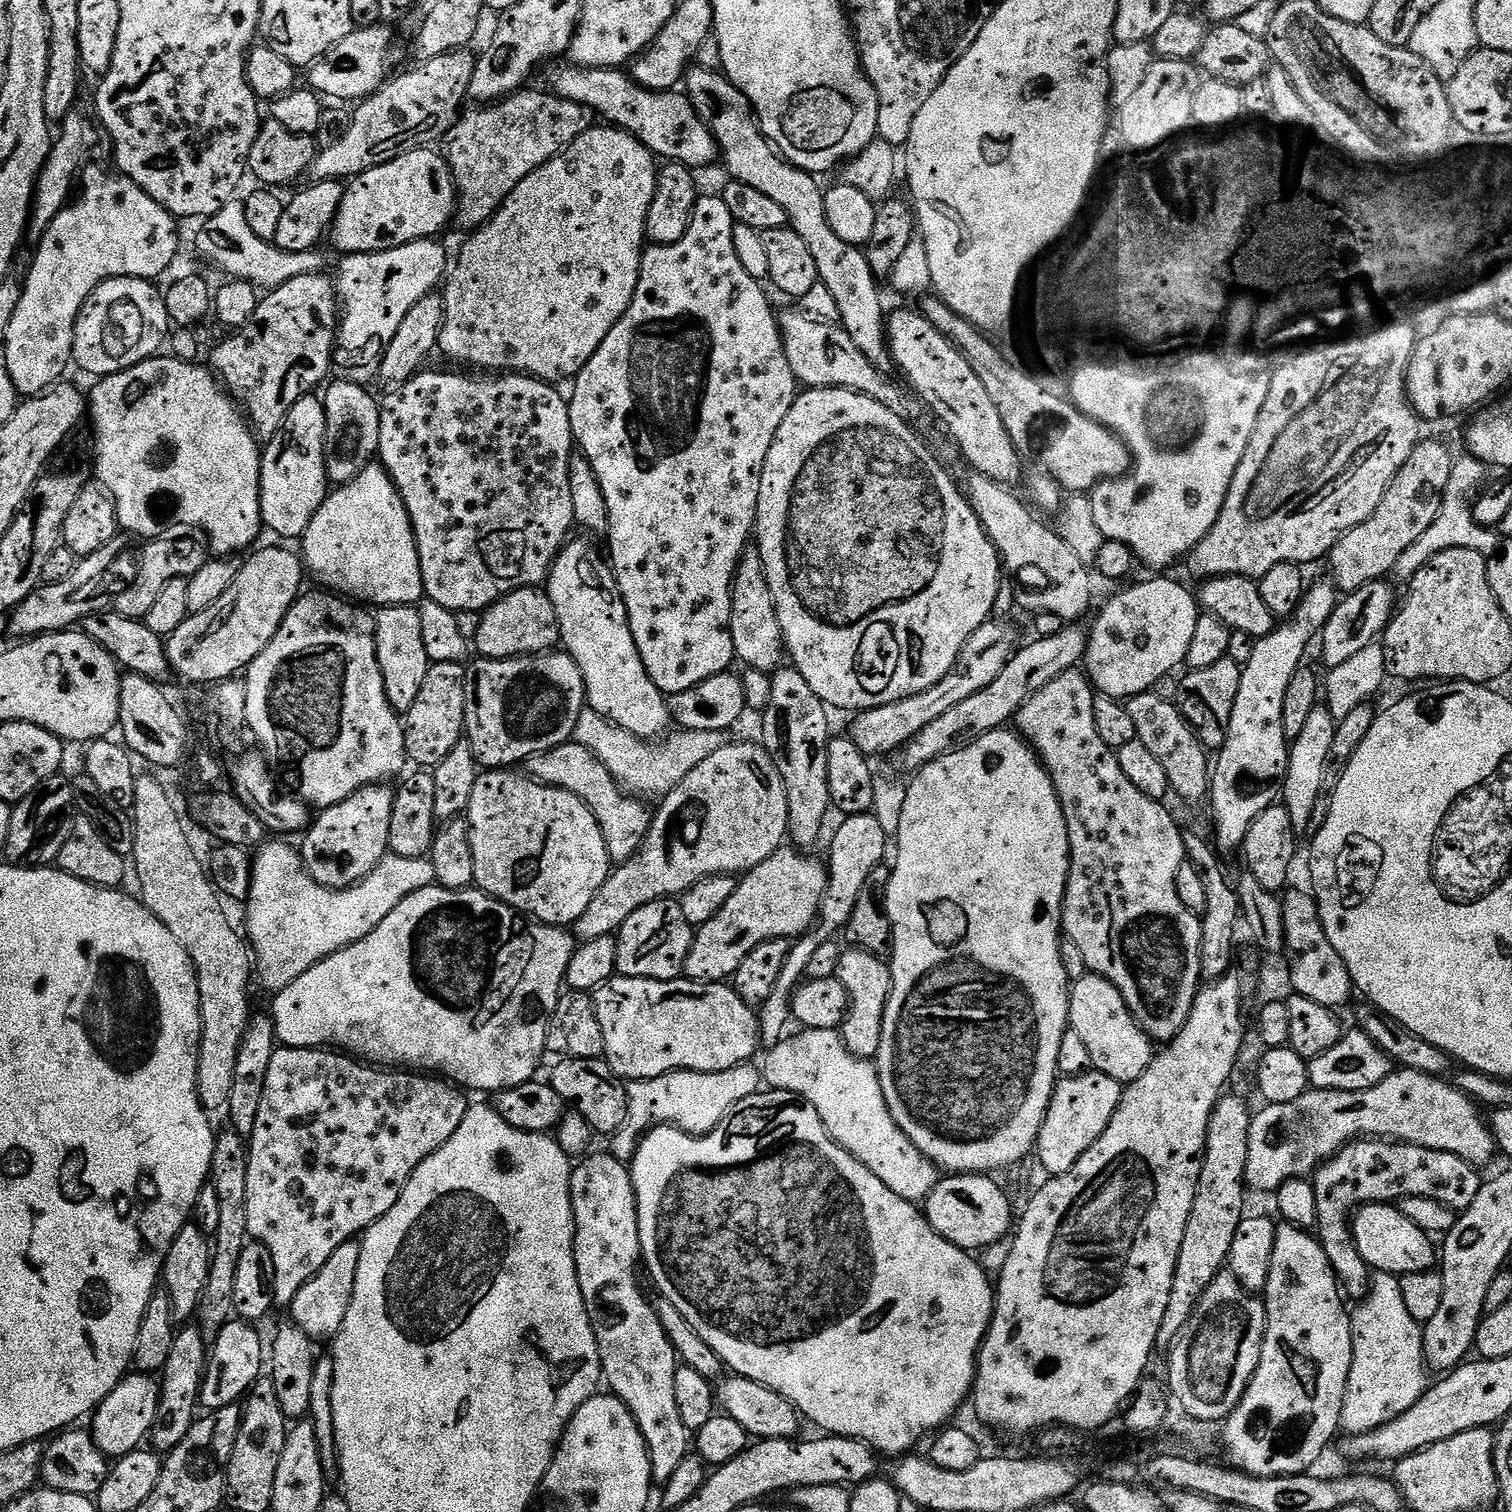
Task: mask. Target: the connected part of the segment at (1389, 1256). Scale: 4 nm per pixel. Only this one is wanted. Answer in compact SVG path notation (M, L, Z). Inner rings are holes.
M1391 1203L1365 1204L1353 1215L1350 1223L1358 1254L1368 1263L1369 1269L1401 1277L1415 1272L1430 1272L1437 1267L1438 1248L1432 1245L1433 1237L1414 1226L1399 1207Z

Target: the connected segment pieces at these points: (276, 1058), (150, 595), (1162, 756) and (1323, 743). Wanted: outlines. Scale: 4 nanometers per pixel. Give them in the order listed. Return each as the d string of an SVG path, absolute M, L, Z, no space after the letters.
M277 1047L270 1058L270 1070L266 1070L266 1086L262 1090L262 1102L258 1102L258 1122L254 1122L254 1130L248 1144L248 1169L246 1170L246 1222L248 1236L270 1250L270 1258L274 1258L274 1294L273 1301L277 1305L291 1305L294 1294L326 1266L326 1258L342 1246L342 1242L355 1240L368 1231L375 1220L382 1218L398 1202L402 1190L410 1182L414 1170L430 1154L434 1154L450 1138L454 1138L454 1130L462 1126L462 1118L466 1118L470 1107L470 1100L464 1096L457 1085L444 1078L437 1078L432 1074L421 1074L416 1070L393 1070L383 1066L373 1066L368 1062L361 1062L348 1054L341 1054L336 1050L324 1048L286 1048Z
M169 527L162 535L149 539L145 544L148 545L145 546L144 553L140 556L140 569L137 570L132 585L117 594L116 604L114 604L115 611L131 620L143 620L150 606L154 606L159 592L162 591L162 586L166 586L170 578L192 576L198 570L202 570L202 566L210 559L205 548L205 537L195 527Z
M1144 692L1127 701L1130 718L1134 718L1136 738L1154 753L1154 758L1162 762L1171 791L1176 792L1188 804L1199 800L1207 801L1210 796L1210 756L1200 737L1180 713L1179 707L1171 699L1163 700L1156 692Z
M1317 706L1306 719L1302 732L1296 740L1291 741L1288 750L1288 769L1282 789L1282 803L1290 814L1292 828L1297 834L1304 834L1310 823L1314 806L1317 804L1318 790L1321 789L1323 768L1331 758L1331 746L1337 721L1332 719L1327 707Z

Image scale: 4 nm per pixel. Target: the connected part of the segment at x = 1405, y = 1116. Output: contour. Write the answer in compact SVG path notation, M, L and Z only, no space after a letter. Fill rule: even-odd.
M1409 1068L1392 1071L1382 1082L1378 1082L1378 1086L1370 1090L1309 1090L1302 1094L1302 1098L1294 1098L1294 1102L1269 1104L1261 1109L1261 1112L1257 1111L1253 1115L1250 1126L1250 1158L1246 1162L1244 1178L1249 1189L1257 1188L1268 1194L1275 1194L1287 1180L1311 1177L1325 1160L1335 1156L1347 1144L1361 1138L1387 1138L1392 1142L1417 1144L1430 1150L1461 1156L1473 1166L1486 1163L1492 1152L1494 1156L1497 1151L1489 1121L1480 1117L1481 1109L1475 1100L1459 1092L1455 1083L1447 1079Z

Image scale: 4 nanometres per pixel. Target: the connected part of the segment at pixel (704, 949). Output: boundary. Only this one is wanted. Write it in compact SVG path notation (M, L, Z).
M782 846L766 862L754 866L749 872L739 877L734 894L710 922L699 925L695 929L690 946L690 954L684 963L684 976L690 980L703 980L705 982L724 982L735 977L738 966L746 959L746 954L758 946L771 940L785 938L799 938L811 930L820 914L820 903L828 885L828 870L823 863L820 864L814 857L792 846Z

